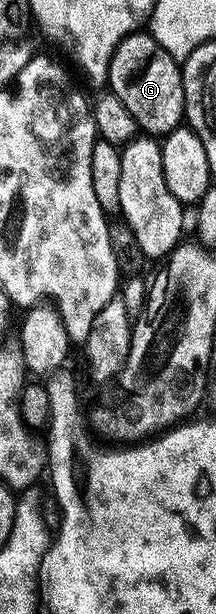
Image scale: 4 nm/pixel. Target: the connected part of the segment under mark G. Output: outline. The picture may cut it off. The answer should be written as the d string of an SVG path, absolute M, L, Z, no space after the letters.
M131 32L114 50L108 67L107 87L117 96L145 133L163 138L184 120L184 74L177 57L171 56L151 34Z

